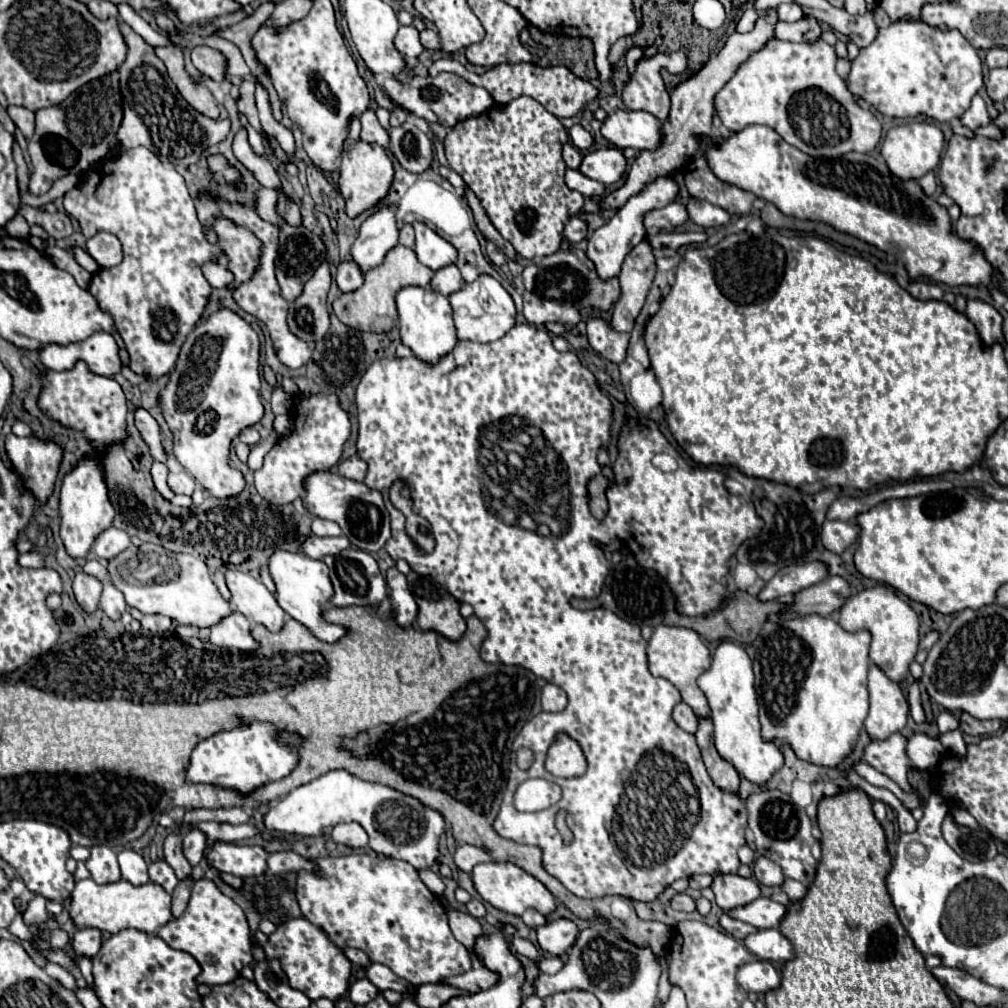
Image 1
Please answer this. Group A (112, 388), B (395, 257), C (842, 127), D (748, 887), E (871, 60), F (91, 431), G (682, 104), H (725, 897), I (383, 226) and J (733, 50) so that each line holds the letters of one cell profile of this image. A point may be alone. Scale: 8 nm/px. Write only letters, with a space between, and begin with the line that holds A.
A F
B
C
D H
E
G J
I

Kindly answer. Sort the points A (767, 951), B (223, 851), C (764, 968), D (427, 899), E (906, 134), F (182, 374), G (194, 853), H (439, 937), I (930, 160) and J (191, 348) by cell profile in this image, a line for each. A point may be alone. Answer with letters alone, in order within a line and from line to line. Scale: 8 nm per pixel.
A
B
C
D H
E I
F J
G

